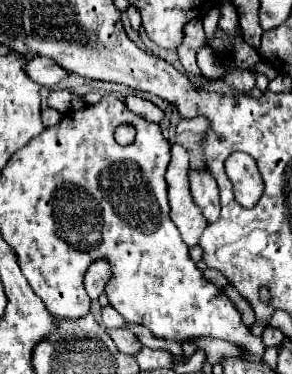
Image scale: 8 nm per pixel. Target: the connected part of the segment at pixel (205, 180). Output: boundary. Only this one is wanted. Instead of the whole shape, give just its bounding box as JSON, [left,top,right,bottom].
[189,169,221,223]

